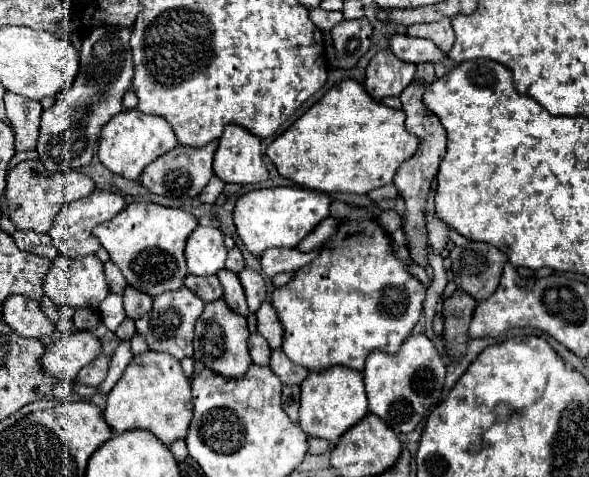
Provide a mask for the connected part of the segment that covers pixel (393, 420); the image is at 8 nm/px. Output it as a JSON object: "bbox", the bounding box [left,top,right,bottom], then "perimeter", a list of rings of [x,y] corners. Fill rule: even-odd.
{"bbox":[364,334,446,432],"perimeter":[[[412,334],[396,354],[370,352],[364,366],[368,408],[380,416],[394,432],[412,432],[426,410],[442,400],[446,366],[434,344],[424,334]]]}

